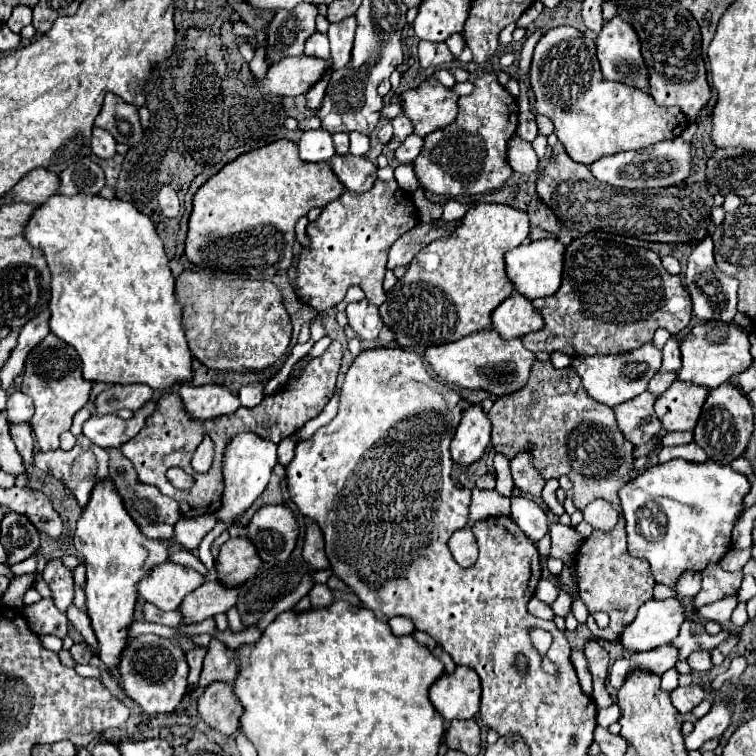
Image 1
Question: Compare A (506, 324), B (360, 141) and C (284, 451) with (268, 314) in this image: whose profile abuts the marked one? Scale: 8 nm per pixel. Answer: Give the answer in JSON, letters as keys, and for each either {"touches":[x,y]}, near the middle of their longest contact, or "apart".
{"A":"apart","B":"apart","C":"apart"}

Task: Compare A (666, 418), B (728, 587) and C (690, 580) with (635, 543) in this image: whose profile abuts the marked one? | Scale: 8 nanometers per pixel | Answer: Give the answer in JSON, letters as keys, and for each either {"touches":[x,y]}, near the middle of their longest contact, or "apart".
{"A":"apart","B":{"touches":[708,563]},"C":{"touches":[685,572]}}

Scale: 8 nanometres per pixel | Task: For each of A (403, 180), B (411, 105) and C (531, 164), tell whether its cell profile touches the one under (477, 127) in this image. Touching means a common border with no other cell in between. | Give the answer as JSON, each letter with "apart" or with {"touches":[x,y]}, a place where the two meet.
{"A":{"touches":[414,174]},"B":{"touches":[449,122]},"C":{"touches":[507,156]}}

